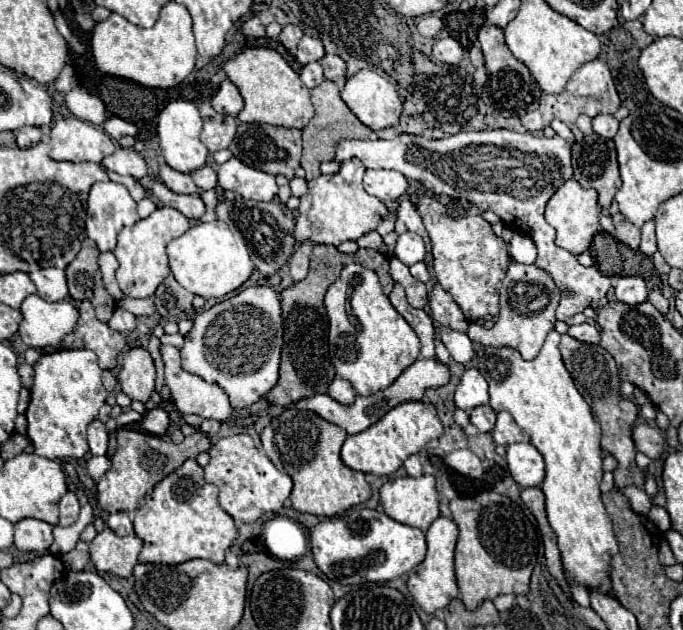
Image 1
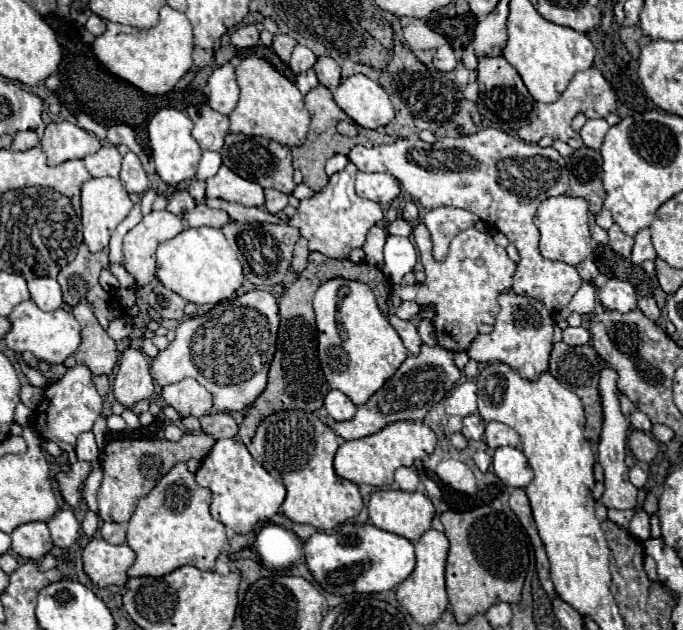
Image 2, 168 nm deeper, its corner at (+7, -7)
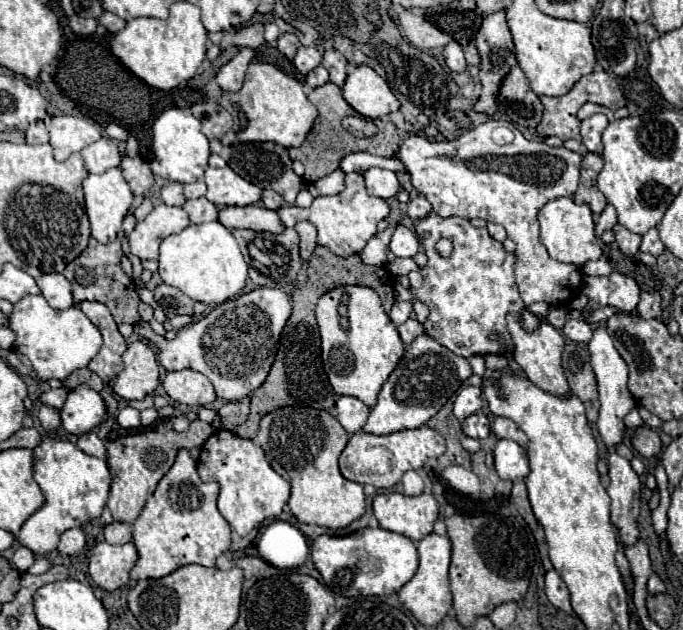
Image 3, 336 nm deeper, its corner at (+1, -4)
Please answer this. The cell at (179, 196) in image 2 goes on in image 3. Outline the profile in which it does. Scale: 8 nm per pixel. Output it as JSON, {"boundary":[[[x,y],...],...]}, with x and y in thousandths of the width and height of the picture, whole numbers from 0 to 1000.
{"boundary":[[[302,313],[272,319],[269,332],[278,341],[281,354],[302,354],[302,351],[316,351],[319,348],[319,329],[313,322],[307,322]]]}

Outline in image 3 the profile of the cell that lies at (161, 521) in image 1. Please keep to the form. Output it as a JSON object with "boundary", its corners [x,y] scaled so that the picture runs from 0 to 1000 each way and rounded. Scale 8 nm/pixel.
{"boundary":[[[264,713],[255,738],[234,760],[225,786],[196,830],[202,890],[190,906],[190,919],[234,919],[275,894],[313,900],[316,884],[337,868],[337,833],[316,805],[319,776],[316,767],[299,767],[290,757],[287,732],[275,713]]]}

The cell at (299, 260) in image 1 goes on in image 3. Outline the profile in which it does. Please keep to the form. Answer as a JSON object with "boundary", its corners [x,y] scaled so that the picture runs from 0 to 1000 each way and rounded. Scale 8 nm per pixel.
{"boundary":[[[436,351],[430,363],[439,373],[439,405],[442,411],[454,411],[460,392],[463,392],[463,363],[454,357],[454,351]]]}

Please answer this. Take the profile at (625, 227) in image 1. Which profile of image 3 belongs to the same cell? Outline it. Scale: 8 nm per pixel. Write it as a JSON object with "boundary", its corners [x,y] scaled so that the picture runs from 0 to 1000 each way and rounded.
{"boundary":[[[899,357],[896,367],[899,367],[899,373],[902,373],[902,386],[905,386],[905,392],[911,395],[914,405],[919,405],[919,408],[934,405],[934,398],[937,398],[934,392],[937,392],[937,383],[940,383],[937,373],[922,370],[922,367],[919,367],[917,360],[911,360],[911,357]]]}

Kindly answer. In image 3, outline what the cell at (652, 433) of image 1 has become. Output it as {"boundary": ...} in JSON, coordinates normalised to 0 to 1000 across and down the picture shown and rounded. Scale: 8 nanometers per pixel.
{"boundary":[[[940,675],[934,678],[928,687],[925,687],[925,710],[940,722],[940,725],[958,725],[958,722],[966,722],[966,713],[969,713],[969,703],[966,703],[966,690]]]}

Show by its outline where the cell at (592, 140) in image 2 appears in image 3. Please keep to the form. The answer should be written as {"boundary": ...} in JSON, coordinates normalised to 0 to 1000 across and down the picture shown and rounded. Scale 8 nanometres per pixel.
{"boundary":[[[873,179],[852,192],[849,211],[852,211],[852,227],[861,240],[881,243],[881,208],[887,205],[887,198],[890,198],[890,189],[881,179]]]}

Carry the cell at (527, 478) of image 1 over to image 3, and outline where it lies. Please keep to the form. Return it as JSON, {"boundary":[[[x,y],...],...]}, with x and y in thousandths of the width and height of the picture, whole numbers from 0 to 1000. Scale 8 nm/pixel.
{"boundary":[[[732,697],[723,706],[723,741],[735,760],[767,760],[773,754],[770,716],[747,697]]]}

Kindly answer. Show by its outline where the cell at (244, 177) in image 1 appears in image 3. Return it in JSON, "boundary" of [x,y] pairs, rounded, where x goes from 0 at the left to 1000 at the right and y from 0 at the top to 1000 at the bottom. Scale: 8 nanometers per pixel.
{"boundary":[[[305,265],[299,287],[305,294],[302,316],[319,329],[334,325],[372,325],[384,316],[384,300],[346,278],[337,265]]]}

